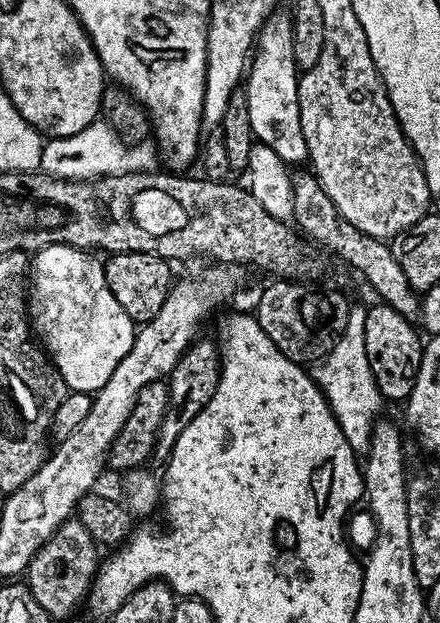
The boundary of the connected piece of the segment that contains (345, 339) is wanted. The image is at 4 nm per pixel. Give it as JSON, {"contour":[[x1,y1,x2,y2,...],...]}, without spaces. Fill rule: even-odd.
{"contour":[[351,305,346,327,339,336,338,343,312,370,314,381,322,389,322,395,330,405,334,419,340,424,340,432,344,432,344,440,348,440,348,444,358,456,364,456,370,451,370,427,376,421,376,415,379,413,377,410,384,405,383,396,378,390,376,380,372,376,372,368,368,364,368,352,364,348,366,311,365,305]]}

